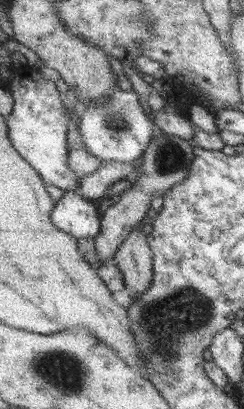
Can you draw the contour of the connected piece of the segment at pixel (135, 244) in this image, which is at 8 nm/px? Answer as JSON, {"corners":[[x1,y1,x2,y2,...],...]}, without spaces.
{"corners":[[136,225,114,257,114,262,125,275,127,291,132,299,147,290,151,283,154,253,150,245,146,245,146,240,147,237,144,237,144,233]]}

